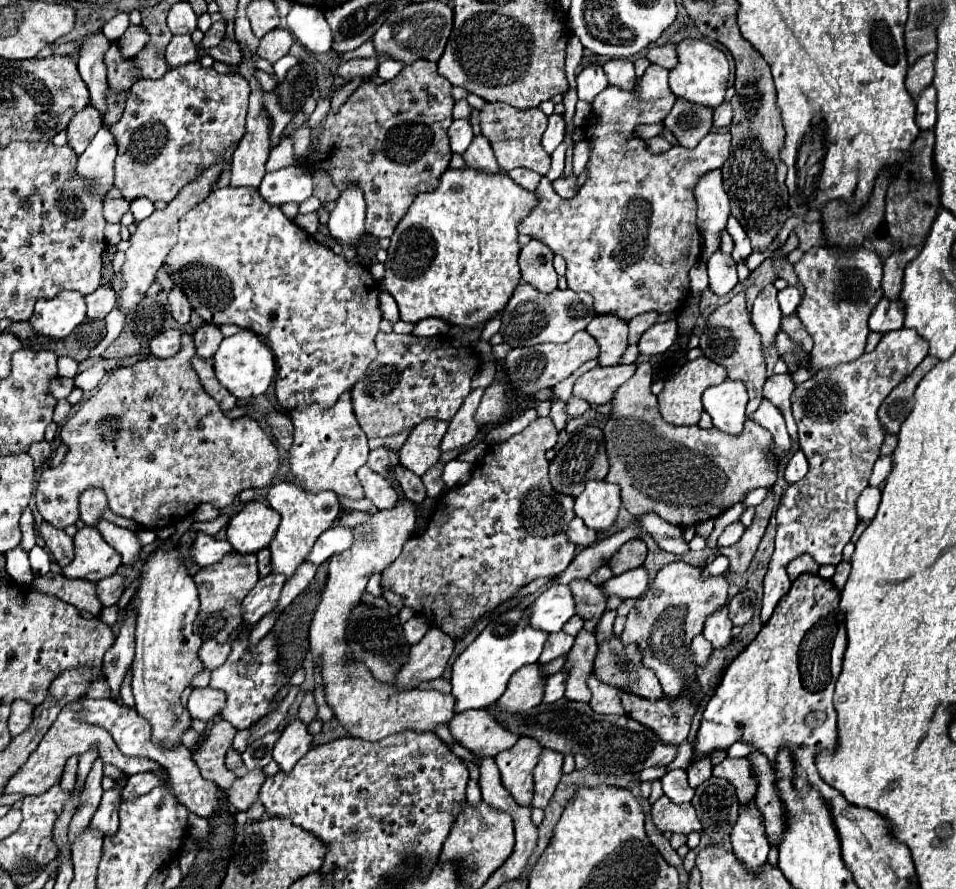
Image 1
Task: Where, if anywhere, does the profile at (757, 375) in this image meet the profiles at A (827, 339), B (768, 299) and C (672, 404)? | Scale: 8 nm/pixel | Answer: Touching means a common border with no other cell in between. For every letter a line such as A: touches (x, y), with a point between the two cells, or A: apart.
A: apart
B: touches (757, 332)
C: touches (718, 363)

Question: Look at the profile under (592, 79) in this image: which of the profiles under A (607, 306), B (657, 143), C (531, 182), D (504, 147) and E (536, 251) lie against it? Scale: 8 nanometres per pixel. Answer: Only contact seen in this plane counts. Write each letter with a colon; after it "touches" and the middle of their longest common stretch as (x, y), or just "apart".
A: touches (599, 93)
B: apart
C: apart
D: apart
E: apart

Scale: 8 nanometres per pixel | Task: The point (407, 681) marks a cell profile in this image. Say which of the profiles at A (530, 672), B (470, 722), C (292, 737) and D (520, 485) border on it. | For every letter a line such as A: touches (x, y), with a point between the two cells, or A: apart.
A: apart
B: apart
C: apart
D: touches (443, 632)

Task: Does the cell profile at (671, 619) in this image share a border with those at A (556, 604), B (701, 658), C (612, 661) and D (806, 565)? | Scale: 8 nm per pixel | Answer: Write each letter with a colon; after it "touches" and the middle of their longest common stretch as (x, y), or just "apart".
A: apart
B: touches (691, 649)
C: touches (643, 663)
D: apart

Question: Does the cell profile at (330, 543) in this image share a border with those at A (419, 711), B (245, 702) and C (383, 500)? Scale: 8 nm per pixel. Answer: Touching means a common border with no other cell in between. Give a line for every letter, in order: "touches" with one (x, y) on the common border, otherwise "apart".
A: touches (348, 548)
B: apart
C: apart

